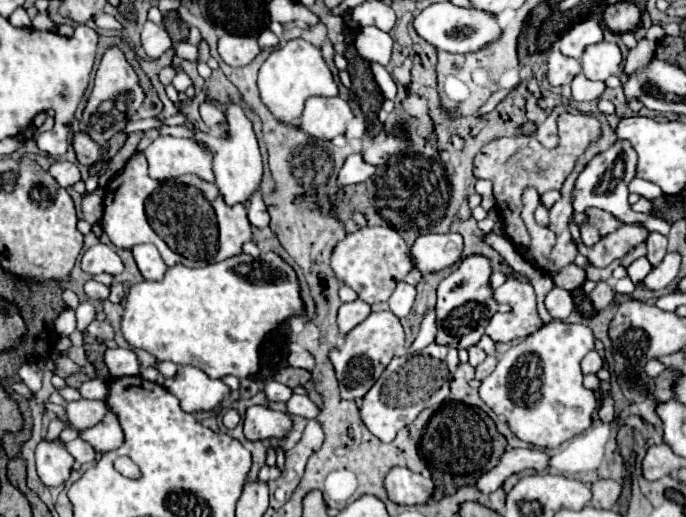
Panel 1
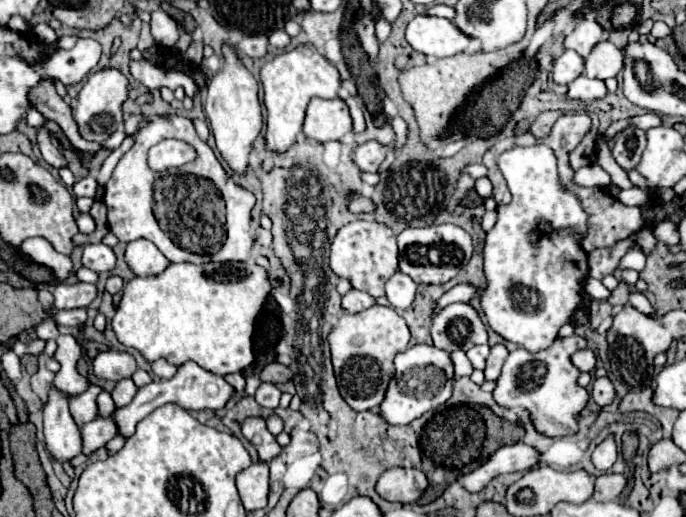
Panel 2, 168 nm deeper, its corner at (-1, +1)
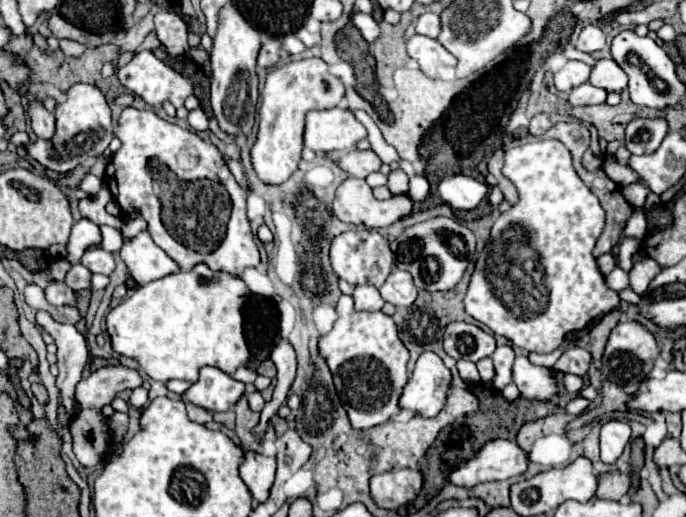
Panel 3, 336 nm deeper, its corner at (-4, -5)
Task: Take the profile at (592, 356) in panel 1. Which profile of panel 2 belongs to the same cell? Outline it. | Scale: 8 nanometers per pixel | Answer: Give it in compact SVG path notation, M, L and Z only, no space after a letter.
M580 349L572 355L572 363L580 369L580 371L594 371L596 365L596 355L590 349Z

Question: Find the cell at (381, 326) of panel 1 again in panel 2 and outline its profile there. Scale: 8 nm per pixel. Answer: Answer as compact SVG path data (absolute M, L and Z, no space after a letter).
M372 305L360 313L342 311L338 325L328 333L328 343L340 395L354 411L368 411L384 401L384 391L396 373L392 361L408 347L408 341L408 325L392 307Z

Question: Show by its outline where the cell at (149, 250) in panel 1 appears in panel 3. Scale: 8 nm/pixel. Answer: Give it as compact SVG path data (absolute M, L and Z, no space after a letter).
M141 231L121 247L121 259L137 285L145 285L147 281L155 281L179 271L179 265L151 241L147 231Z

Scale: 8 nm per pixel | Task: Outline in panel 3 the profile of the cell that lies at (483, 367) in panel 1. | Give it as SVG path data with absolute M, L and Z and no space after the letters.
M509 345L505 347L497 347L495 353L491 355L493 365L495 365L495 377L493 377L493 385L497 389L503 389L507 383L511 383L511 365L513 365L513 349Z

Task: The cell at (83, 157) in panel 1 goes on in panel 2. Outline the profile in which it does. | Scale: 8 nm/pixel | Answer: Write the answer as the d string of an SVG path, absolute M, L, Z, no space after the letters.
M44 79L44 83L38 83L32 91L28 91L28 99L30 99L32 107L38 109L38 113L42 113L48 121L54 121L60 125L60 129L66 133L66 137L70 139L70 143L76 149L80 149L84 153L96 153L102 149L100 143L92 143L92 141L86 141L80 137L78 125L72 117L72 109L56 93L54 83L48 83L48 79Z

